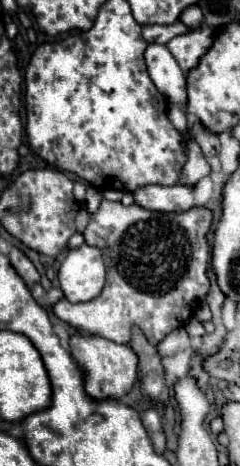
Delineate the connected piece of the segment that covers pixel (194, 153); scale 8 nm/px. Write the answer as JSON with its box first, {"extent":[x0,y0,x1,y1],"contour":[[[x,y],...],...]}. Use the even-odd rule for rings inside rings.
{"extent":[179,134,209,186],"contour":[[[191,134],[183,136],[183,144],[185,144],[185,154],[187,154],[187,162],[183,164],[181,170],[181,178],[179,184],[185,186],[195,186],[201,178],[205,178],[209,174],[209,162],[203,158],[203,152],[199,150],[197,142],[193,140]]]}

